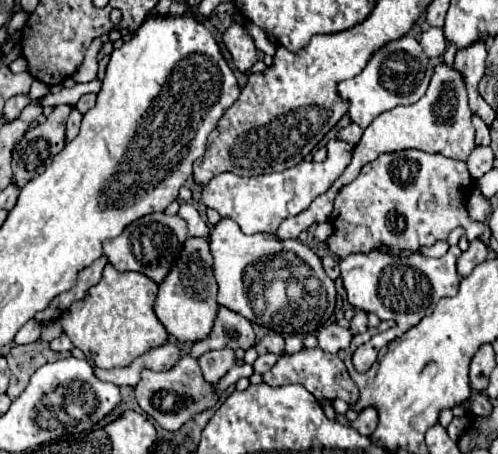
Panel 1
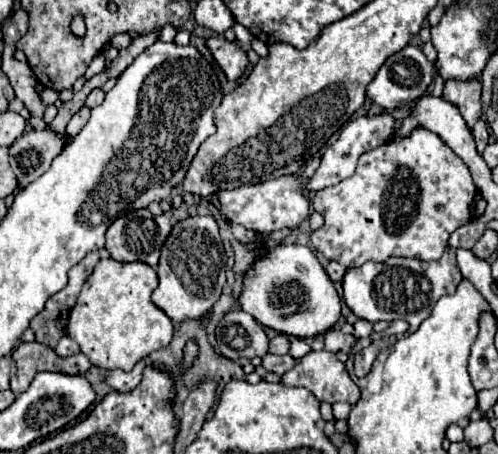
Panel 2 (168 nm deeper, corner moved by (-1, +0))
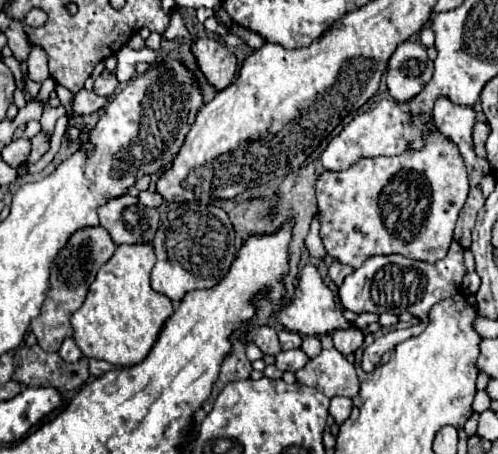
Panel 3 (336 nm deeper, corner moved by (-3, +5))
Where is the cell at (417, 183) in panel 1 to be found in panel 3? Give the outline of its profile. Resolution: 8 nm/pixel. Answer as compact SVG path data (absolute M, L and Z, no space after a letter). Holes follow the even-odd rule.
M435 127L419 151L397 157L361 157L349 169L323 171L317 181L321 241L327 253L353 269L367 257L399 253L435 263L447 255L453 229L469 193L465 163L457 147Z

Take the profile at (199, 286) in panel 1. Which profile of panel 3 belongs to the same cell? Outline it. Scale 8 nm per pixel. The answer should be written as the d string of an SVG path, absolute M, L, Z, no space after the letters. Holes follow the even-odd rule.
M215 205L177 207L161 219L153 249L157 263L151 271L151 287L179 303L187 291L209 289L223 279L235 259L235 229L227 213Z

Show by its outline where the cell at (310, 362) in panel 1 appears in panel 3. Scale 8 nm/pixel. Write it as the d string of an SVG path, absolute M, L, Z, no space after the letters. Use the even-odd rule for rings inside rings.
M323 349L297 373L297 381L307 387L317 387L323 395L355 397L359 393L359 379L353 363L349 363L337 349Z

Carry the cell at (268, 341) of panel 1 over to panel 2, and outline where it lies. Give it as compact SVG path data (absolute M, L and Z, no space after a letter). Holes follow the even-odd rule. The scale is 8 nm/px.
M277 334L269 342L269 354L287 354L287 352L289 352L289 336Z

